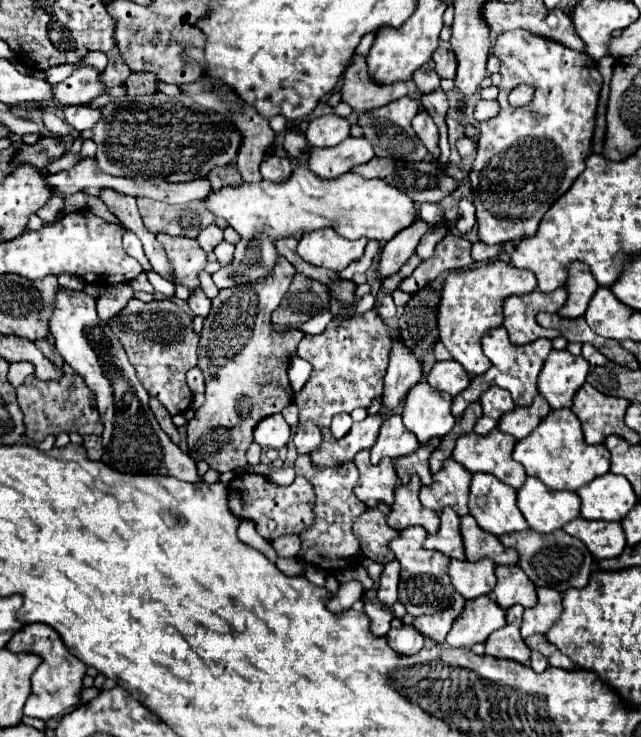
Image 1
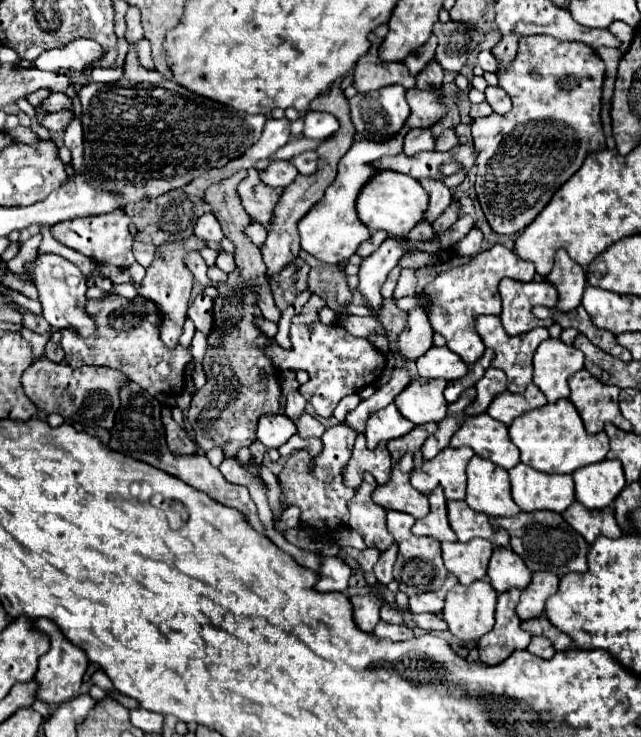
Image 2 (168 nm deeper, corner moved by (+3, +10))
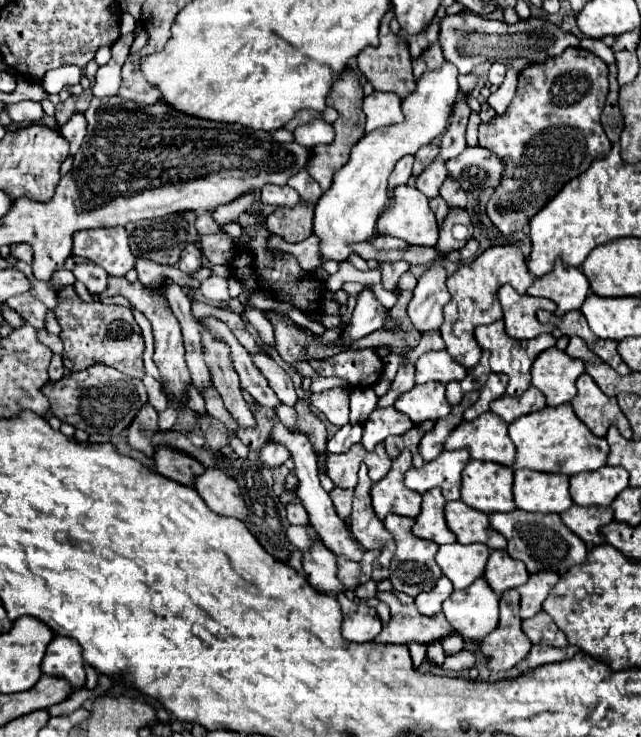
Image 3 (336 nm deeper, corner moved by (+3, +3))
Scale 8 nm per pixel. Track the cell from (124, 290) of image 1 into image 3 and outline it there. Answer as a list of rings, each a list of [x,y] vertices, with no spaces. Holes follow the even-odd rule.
[[[80,263],[80,265],[74,267],[74,275],[76,275],[78,281],[82,281],[88,287],[88,291],[92,295],[102,295],[106,291],[106,287],[108,287],[108,275],[98,265]]]

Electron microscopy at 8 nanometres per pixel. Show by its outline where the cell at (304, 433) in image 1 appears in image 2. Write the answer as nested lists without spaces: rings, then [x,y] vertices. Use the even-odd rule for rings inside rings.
[[[290,390],[286,400],[286,416],[296,420],[304,412],[304,406],[306,406],[306,398],[298,390]]]

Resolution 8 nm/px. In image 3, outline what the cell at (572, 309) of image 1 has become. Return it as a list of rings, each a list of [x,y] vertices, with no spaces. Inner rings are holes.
[[[556,259],[554,269],[548,275],[538,277],[528,289],[528,295],[552,299],[558,305],[556,313],[560,317],[568,311],[578,311],[588,293],[590,285],[586,283],[582,271],[576,267],[568,267],[566,263],[562,263],[562,259]]]

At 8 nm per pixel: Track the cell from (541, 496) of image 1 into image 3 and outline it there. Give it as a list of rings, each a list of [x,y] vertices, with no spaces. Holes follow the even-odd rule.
[[[530,469],[514,471],[514,503],[532,513],[562,513],[574,505],[566,475]]]

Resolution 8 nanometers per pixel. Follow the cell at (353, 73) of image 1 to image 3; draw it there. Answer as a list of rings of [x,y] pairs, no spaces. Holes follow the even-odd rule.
[[[390,9],[380,23],[380,45],[366,47],[366,51],[362,51],[362,55],[358,55],[358,69],[368,79],[368,83],[374,87],[374,91],[394,91],[396,95],[400,95],[404,99],[416,89],[416,83],[412,77],[412,61],[410,61],[408,45],[398,43],[398,37],[392,35],[392,31],[388,29],[388,23],[392,21],[392,17],[394,17],[394,11]]]

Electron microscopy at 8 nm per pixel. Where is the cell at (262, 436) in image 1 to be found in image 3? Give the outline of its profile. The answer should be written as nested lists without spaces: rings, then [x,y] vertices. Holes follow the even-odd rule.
[[[268,441],[268,443],[260,449],[260,461],[262,461],[266,467],[278,467],[278,465],[282,465],[288,457],[290,457],[290,451],[288,451],[282,443],[276,443],[276,441]]]

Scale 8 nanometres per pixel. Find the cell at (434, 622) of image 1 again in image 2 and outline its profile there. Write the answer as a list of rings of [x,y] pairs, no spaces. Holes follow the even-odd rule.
[[[448,574],[444,586],[438,592],[424,592],[420,596],[410,596],[410,610],[414,614],[420,614],[420,612],[430,612],[430,614],[442,612],[442,608],[444,608],[444,596],[446,596],[446,592],[454,584],[458,584],[458,578],[454,574]]]

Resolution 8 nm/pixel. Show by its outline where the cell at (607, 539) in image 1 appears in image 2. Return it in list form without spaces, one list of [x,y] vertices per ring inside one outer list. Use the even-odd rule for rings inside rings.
[[[574,502],[570,504],[570,508],[566,508],[566,512],[562,512],[562,516],[578,534],[584,536],[588,544],[592,544],[598,536],[606,536],[606,538],[622,536],[622,528],[614,518],[612,508],[590,510],[584,504]]]

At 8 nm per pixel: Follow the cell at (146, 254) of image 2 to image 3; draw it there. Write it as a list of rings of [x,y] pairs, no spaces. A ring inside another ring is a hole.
[[[138,259],[136,271],[138,271],[138,279],[146,283],[151,291],[159,291],[164,278],[170,278],[180,286],[187,285],[195,289],[200,287],[200,281],[192,279],[177,267],[158,265],[152,263],[150,259]]]

